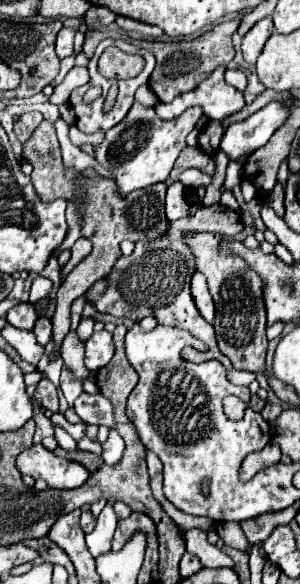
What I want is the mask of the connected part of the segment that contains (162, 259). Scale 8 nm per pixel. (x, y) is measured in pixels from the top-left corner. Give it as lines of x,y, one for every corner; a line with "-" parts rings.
198,206
198,210
182,220
170,222
168,232
158,240
140,240
134,246
134,252
126,258
120,256
110,272
110,278
104,276
86,292
86,300
94,304
100,314
112,314
116,318
130,318
140,322
146,316
156,316
158,324
180,326
192,332
196,338
208,344
208,352
204,352
204,360
218,360
228,370
232,362
218,350
214,328
200,316
192,294
190,280
196,272
194,254
184,242
184,234
188,232
218,232
218,234
238,234
244,230
244,222
236,210
226,206

